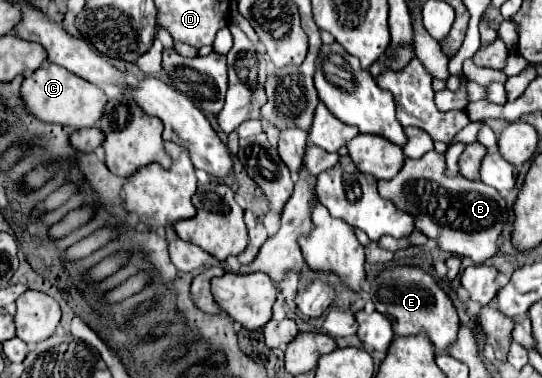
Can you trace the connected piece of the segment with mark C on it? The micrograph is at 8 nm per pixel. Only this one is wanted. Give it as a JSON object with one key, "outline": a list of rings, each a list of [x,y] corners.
{"outline":[[[46,64],[38,68],[34,74],[26,76],[22,82],[22,98],[28,106],[28,110],[44,120],[54,124],[72,126],[76,130],[86,126],[96,126],[98,120],[104,114],[104,106],[108,102],[108,96],[98,86],[86,82],[84,78],[68,72],[66,68],[60,68],[56,64]]]}

